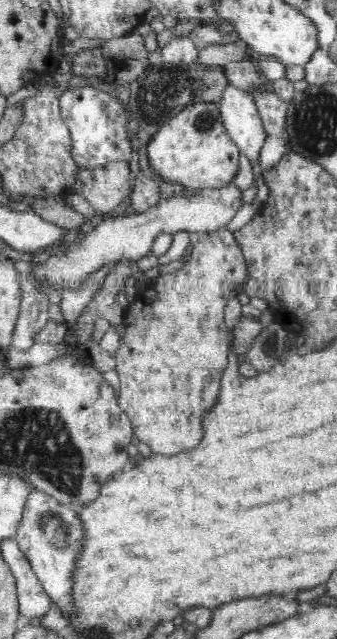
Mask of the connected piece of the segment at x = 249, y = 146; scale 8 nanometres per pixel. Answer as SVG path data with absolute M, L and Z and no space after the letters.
M227 84L222 89L222 96L217 105L223 125L241 155L250 163L259 161L260 151L269 136L265 132L258 108L248 92L233 84Z

